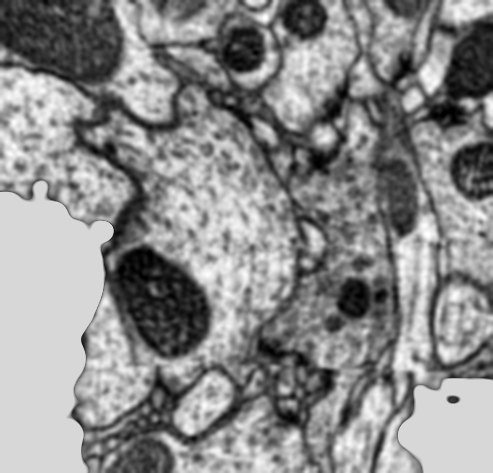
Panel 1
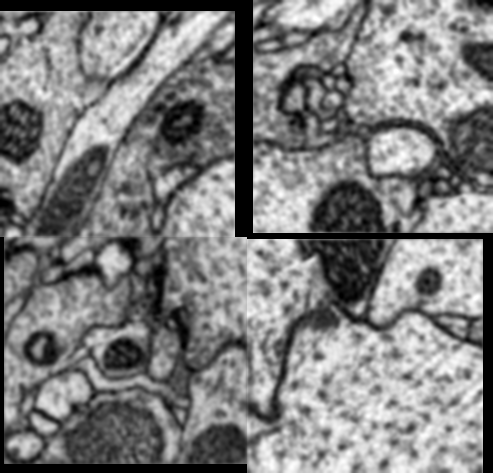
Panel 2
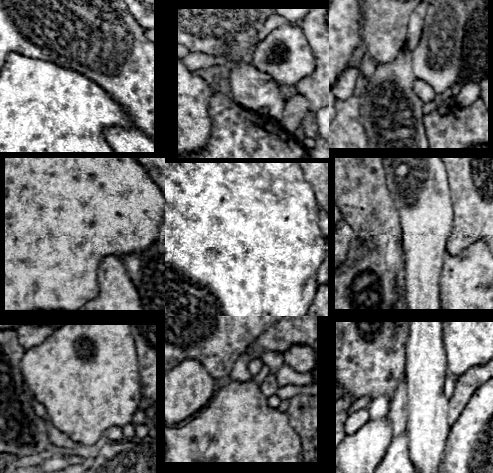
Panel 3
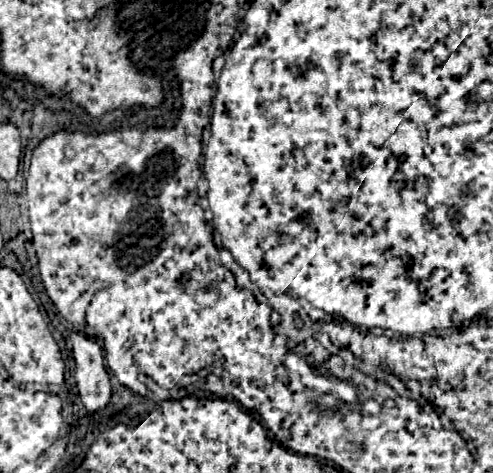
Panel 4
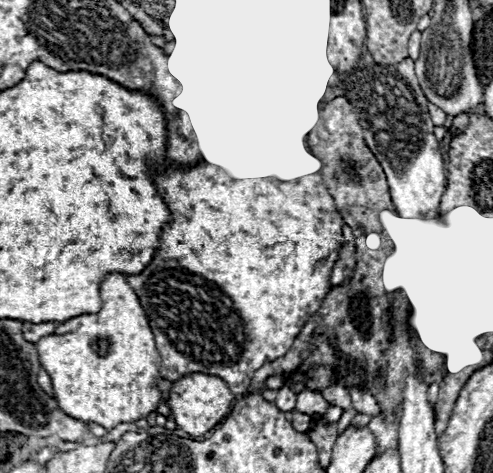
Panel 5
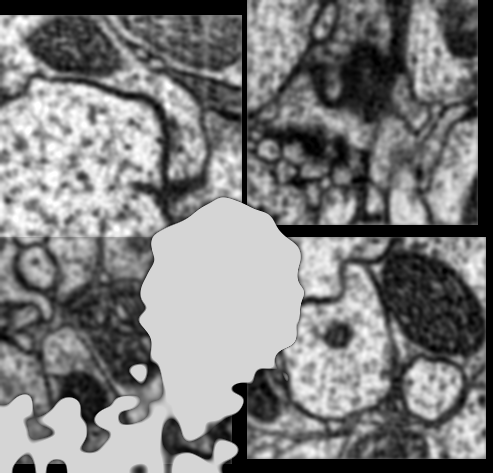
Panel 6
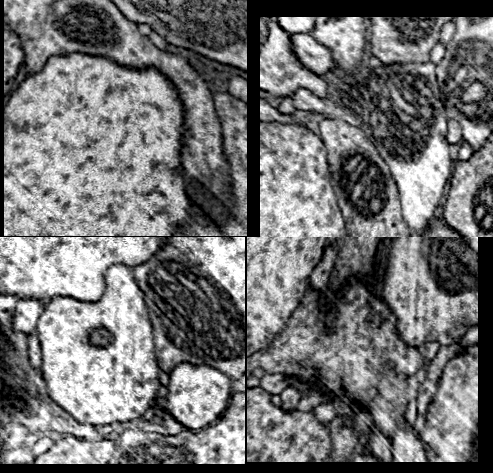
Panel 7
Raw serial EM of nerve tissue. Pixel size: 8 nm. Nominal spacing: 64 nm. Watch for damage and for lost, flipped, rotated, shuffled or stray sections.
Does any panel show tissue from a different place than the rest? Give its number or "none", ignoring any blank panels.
4

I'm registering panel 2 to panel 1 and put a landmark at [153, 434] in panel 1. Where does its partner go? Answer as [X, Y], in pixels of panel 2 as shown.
[456, 163]

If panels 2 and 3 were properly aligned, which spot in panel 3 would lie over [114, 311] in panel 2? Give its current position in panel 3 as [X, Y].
[304, 96]

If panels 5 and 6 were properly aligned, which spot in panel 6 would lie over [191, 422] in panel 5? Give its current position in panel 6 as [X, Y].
[421, 408]

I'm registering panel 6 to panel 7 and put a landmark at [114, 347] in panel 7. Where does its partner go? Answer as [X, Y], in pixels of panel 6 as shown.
[353, 345]

